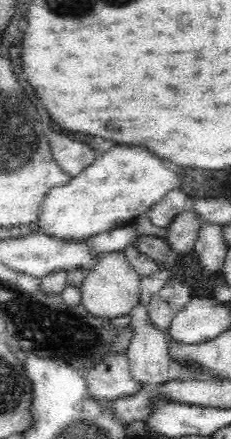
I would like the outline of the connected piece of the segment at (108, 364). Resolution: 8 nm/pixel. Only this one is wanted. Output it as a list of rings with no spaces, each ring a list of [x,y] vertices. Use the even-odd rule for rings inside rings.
[[[110,354],[102,363],[87,371],[84,376],[91,396],[98,400],[116,401],[145,389],[132,377],[129,367],[126,354]]]

